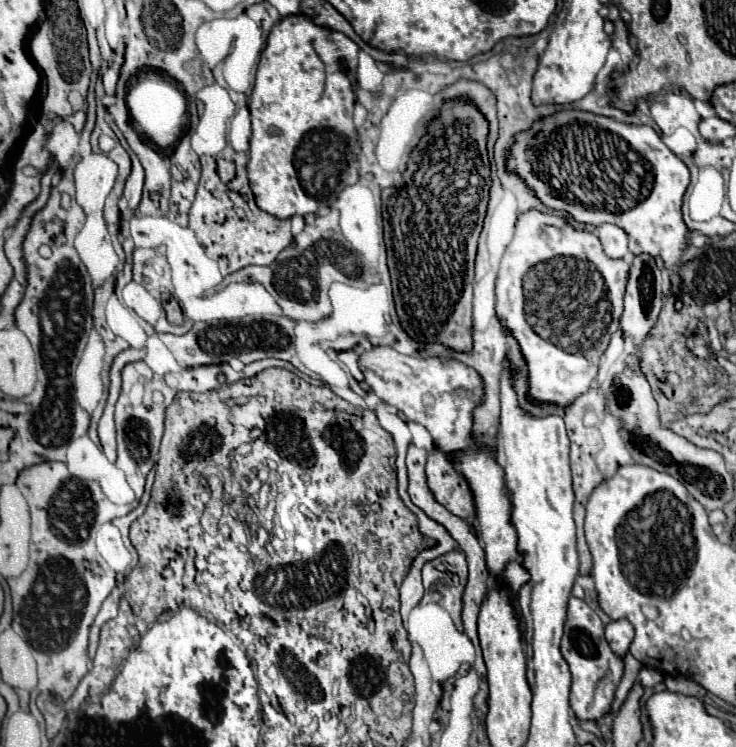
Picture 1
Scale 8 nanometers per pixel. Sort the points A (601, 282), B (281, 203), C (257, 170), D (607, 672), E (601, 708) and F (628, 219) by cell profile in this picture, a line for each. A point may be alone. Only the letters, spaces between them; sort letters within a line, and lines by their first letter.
A
B C
D E
F

